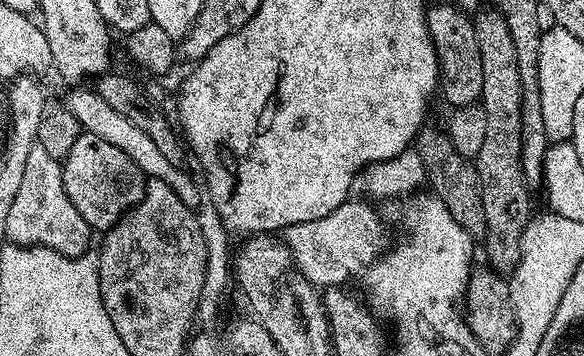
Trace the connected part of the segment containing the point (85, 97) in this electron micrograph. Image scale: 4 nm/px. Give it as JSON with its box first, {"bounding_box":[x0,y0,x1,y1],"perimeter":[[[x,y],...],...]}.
{"bounding_box":[65,87,201,207],"perimeter":[[[75,87],[65,101],[65,107],[73,115],[73,119],[77,119],[80,130],[97,135],[101,139],[105,139],[105,143],[113,143],[113,147],[117,147],[121,151],[125,151],[125,155],[129,155],[129,159],[133,159],[133,163],[137,163],[137,167],[143,172],[144,178],[150,179],[156,177],[161,179],[172,191],[177,194],[187,205],[192,207],[198,206],[199,193],[201,197],[201,189],[191,182],[191,177],[187,173],[182,173],[179,165],[169,163],[169,159],[165,159],[165,155],[161,155],[161,151],[157,151],[157,143],[153,143],[153,139],[149,139],[149,135],[145,135],[145,131],[141,131],[141,127],[137,127],[137,123],[133,123],[129,119],[125,119],[125,115],[121,115],[121,111],[113,111],[113,107],[109,107],[109,103],[105,103],[103,98],[91,93],[87,87]]]}

